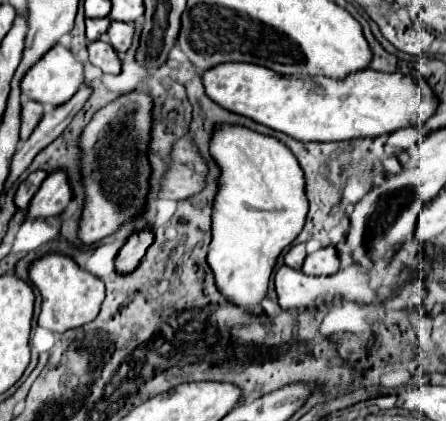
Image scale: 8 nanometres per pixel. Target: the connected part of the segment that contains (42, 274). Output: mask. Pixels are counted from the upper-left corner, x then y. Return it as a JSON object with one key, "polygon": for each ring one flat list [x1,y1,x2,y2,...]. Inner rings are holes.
{"polygon":[[48,252,42,258,34,260,28,266,28,278,40,290,42,296,38,324,52,332,62,334,64,330,84,326,92,322,100,312,100,304,104,300,104,282,94,274,82,270,70,256,62,252]]}

